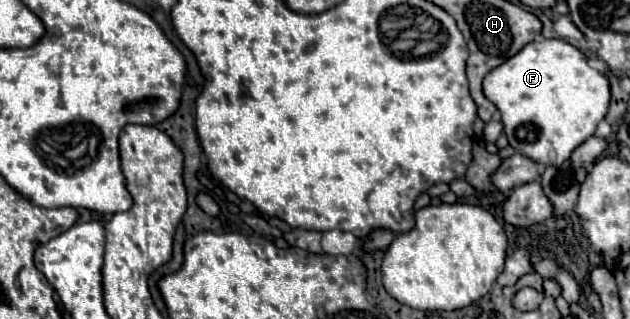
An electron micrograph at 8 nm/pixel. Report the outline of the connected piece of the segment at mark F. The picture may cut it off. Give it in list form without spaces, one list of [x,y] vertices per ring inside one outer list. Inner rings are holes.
[[[540,39],[528,43],[524,49],[520,49],[514,57],[504,61],[502,65],[494,67],[486,77],[484,77],[484,95],[498,107],[502,113],[502,125],[504,125],[504,135],[508,137],[508,143],[526,155],[528,159],[542,163],[542,165],[552,165],[560,167],[576,149],[582,145],[588,137],[594,135],[596,125],[604,119],[608,111],[608,101],[610,101],[610,85],[604,75],[600,75],[596,69],[592,69],[586,63],[586,57],[572,47],[570,43],[562,39]],[[522,125],[526,131],[524,139],[516,137],[516,129]]]

